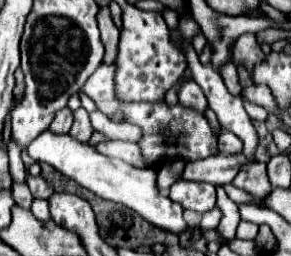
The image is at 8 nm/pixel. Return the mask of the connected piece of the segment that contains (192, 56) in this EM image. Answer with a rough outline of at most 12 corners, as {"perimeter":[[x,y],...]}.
{"perimeter":[[192,44],[184,56],[220,126],[238,134],[254,158],[256,130],[240,96],[228,94],[220,74],[200,64]]}

